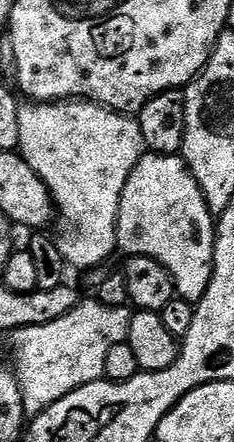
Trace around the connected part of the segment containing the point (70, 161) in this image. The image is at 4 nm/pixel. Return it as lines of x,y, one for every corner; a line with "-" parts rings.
57,100
54,102
27,102
20,107
19,121
21,122
21,138
19,139
18,153
23,157
31,169
41,178
45,184
51,200
55,204
55,210
58,219
64,220
67,225
63,228
63,233
57,236
57,243
61,254
67,259
68,265
72,269
83,268
90,270
108,262
111,255
116,255
116,228
118,226
118,210
121,206
122,191
125,190
125,184
129,181
130,172
137,166
139,159
144,155
143,139
141,138
141,126
134,115
114,112
111,108
105,108
101,104
92,104
90,100

